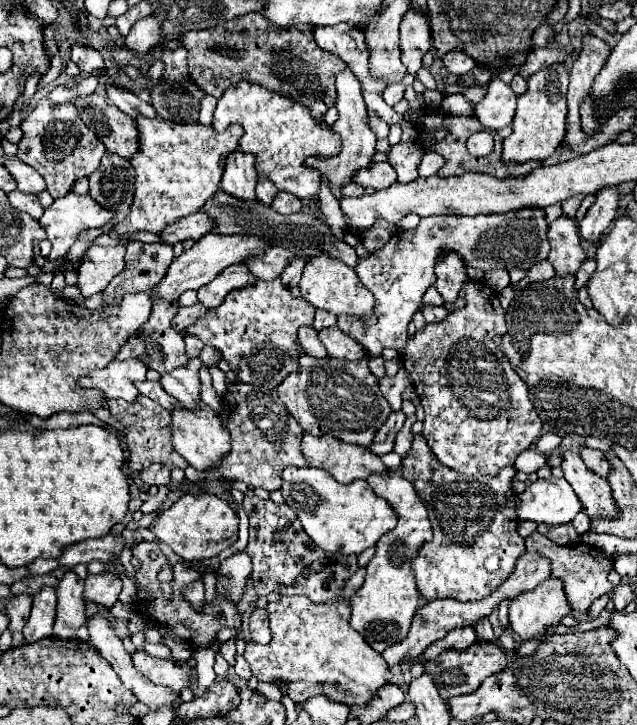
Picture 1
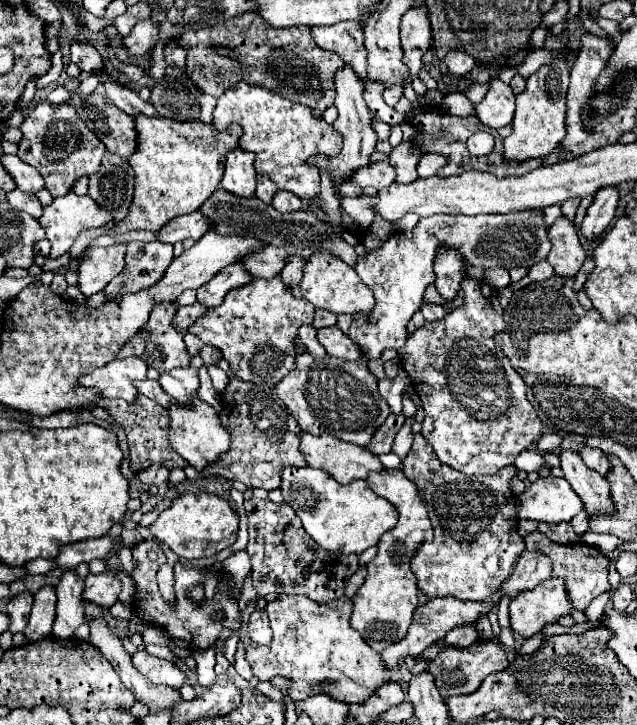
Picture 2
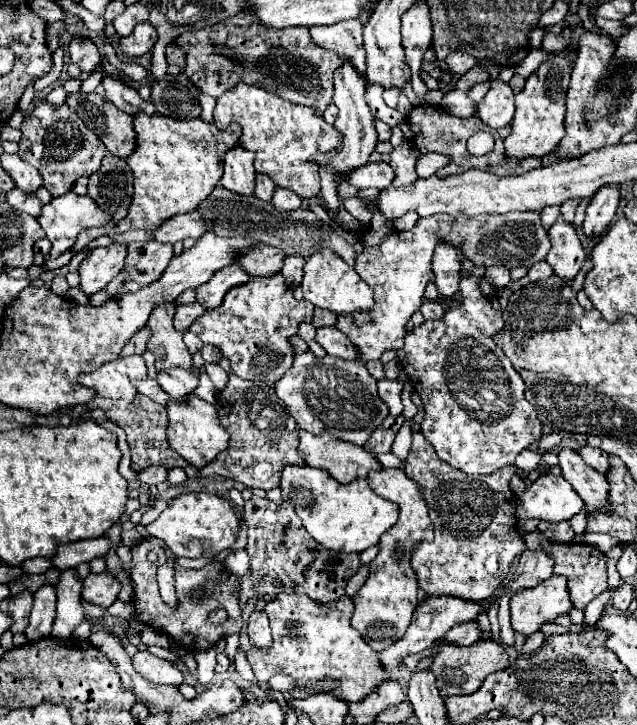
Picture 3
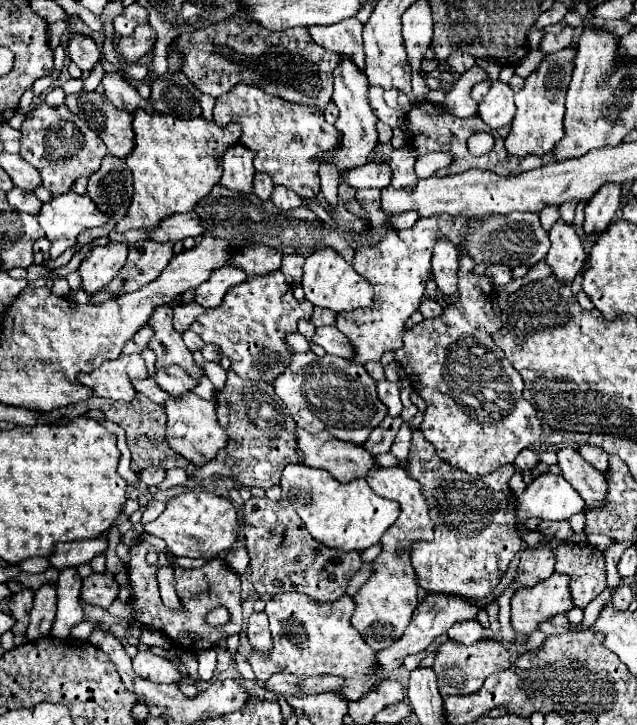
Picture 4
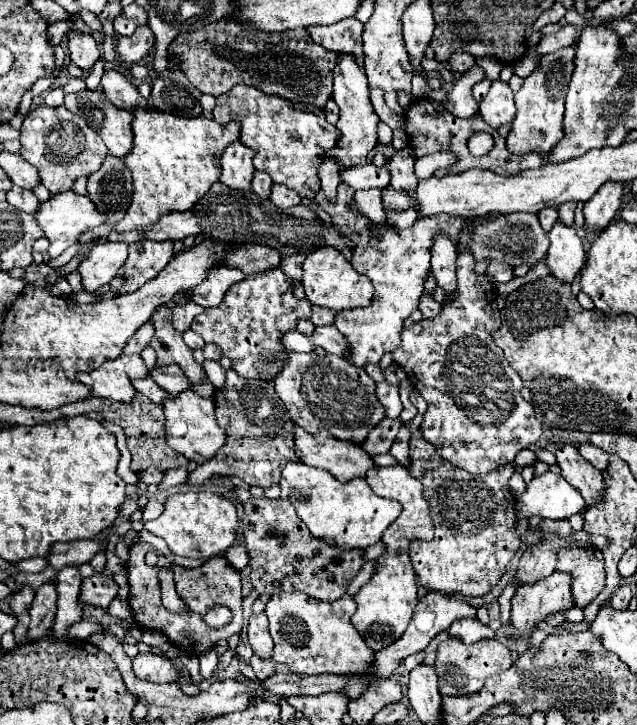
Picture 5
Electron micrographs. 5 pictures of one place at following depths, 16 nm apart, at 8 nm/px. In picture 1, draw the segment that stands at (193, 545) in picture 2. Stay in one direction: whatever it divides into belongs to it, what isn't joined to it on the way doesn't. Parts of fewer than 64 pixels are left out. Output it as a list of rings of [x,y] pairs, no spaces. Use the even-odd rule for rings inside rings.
[[[184,494],[178,502],[174,502],[158,516],[158,520],[152,524],[152,532],[180,558],[206,560],[218,556],[224,548],[230,548],[238,540],[238,516],[226,500],[214,494]]]

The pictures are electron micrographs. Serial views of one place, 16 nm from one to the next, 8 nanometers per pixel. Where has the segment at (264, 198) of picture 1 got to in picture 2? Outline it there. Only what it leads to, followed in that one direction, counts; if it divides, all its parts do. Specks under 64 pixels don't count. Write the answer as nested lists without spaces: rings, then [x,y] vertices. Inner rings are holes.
[[[258,176],[258,184],[256,184],[256,198],[260,198],[262,202],[270,204],[272,196],[276,194],[276,184],[272,184],[272,180],[268,180],[268,176]]]

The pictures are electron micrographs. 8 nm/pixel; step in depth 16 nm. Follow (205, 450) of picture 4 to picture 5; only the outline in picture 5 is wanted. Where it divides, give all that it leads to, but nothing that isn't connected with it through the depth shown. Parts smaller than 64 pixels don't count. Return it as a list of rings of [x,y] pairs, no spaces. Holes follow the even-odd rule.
[[[194,390],[184,392],[184,396],[168,398],[164,402],[164,414],[166,414],[166,442],[176,450],[178,454],[186,456],[188,460],[194,460],[196,464],[204,464],[224,446],[226,432],[218,426],[216,414],[214,414],[214,402],[200,398]]]

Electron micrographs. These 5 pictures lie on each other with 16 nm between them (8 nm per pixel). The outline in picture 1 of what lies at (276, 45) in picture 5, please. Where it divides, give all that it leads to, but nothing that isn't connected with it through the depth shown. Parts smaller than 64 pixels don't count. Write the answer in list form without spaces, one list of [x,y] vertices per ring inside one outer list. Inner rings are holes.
[[[248,14],[240,16],[236,20],[230,20],[228,24],[220,24],[216,28],[208,28],[198,32],[188,32],[182,36],[182,42],[188,48],[188,68],[190,76],[194,78],[196,84],[200,84],[206,94],[220,98],[226,88],[232,84],[238,84],[240,80],[248,80],[254,84],[260,84],[268,90],[276,90],[282,96],[288,96],[290,100],[302,102],[312,118],[316,122],[324,120],[324,114],[328,108],[336,106],[336,74],[342,72],[346,66],[338,56],[332,56],[330,52],[324,52],[312,36],[314,26],[312,24],[298,24],[298,26],[274,26],[268,22],[262,14]]]

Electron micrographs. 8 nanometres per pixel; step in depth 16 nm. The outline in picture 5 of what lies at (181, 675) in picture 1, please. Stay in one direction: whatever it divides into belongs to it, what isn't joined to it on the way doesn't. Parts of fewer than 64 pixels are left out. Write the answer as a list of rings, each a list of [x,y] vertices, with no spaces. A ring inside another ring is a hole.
[[[138,652],[138,656],[132,660],[134,664],[134,672],[136,676],[140,676],[142,680],[154,682],[154,684],[170,684],[170,682],[178,682],[182,678],[182,674],[176,670],[174,662],[170,662],[164,656],[156,656],[152,652]]]

